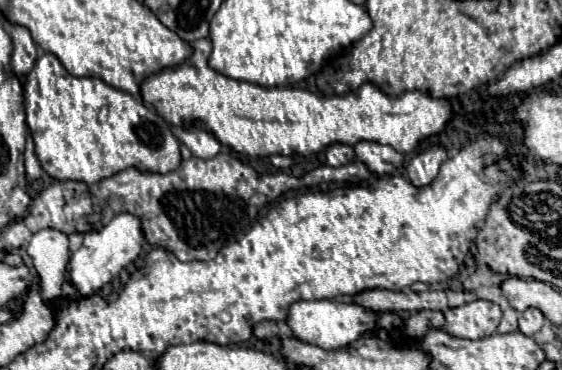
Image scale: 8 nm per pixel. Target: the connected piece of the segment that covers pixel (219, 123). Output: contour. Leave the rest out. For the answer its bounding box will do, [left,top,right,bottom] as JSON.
[143,38,451,158]

